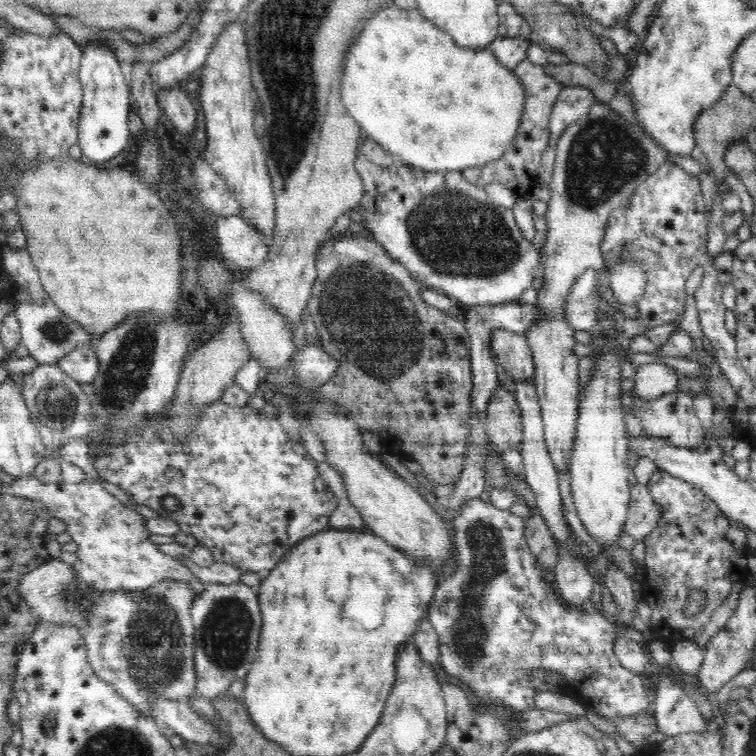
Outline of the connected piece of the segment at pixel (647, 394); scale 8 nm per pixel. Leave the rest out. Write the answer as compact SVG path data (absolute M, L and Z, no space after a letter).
M663 363L643 364L630 373L635 380L635 391L640 401L650 402L663 394L678 389L676 371Z

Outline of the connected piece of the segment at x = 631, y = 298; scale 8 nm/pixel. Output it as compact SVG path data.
M617 261L610 266L609 286L622 304L635 304L644 294L646 275L644 269L632 261Z

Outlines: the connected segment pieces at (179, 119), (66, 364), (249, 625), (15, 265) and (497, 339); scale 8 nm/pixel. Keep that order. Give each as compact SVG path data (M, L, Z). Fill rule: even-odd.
M166 87L161 91L155 91L158 105L164 117L169 120L176 129L184 135L191 135L196 128L196 109L192 105L188 92L178 87Z
M93 343L74 348L57 366L80 384L91 383L98 374L98 357Z
M241 581L228 584L212 583L206 585L206 590L194 598L190 607L190 616L195 627L195 647L194 660L197 676L197 694L207 699L218 698L223 694L234 680L242 680L250 672L252 661L256 658L260 632L263 628L263 618L260 610L258 593L254 592L250 586L246 586Z
M3 245L2 265L10 273L12 280L29 294L29 302L46 305L50 302L48 293L43 289L38 271L26 249L14 249Z
M494 330L490 336L490 348L497 362L510 374L513 381L534 384L534 359L524 335L504 330Z

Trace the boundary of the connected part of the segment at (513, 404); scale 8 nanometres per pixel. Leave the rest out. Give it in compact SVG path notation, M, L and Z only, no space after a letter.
M498 385L485 413L487 437L495 452L502 454L506 448L521 450L523 422L515 394Z

